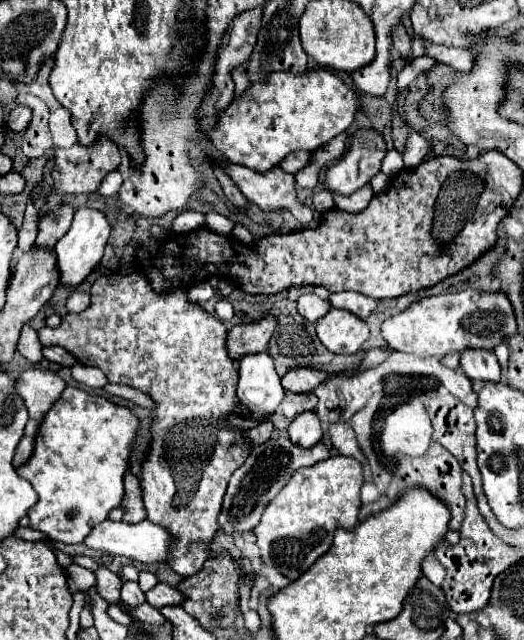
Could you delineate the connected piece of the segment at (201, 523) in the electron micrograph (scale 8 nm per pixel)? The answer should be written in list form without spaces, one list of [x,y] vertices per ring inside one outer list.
[[[131,272],[127,276],[111,274],[97,278],[91,288],[91,306],[85,312],[67,314],[57,328],[43,326],[37,334],[43,346],[61,346],[71,352],[77,362],[101,368],[109,382],[133,386],[151,394],[157,402],[151,426],[151,454],[143,462],[141,472],[143,502],[147,518],[167,528],[175,540],[175,544],[171,544],[171,560],[167,560],[169,568],[177,574],[197,574],[209,557],[207,544],[211,544],[219,528],[217,516],[221,512],[227,480],[231,472],[245,462],[251,450],[249,442],[241,436],[243,430],[225,424],[225,416],[235,414],[237,404],[237,366],[225,350],[227,328],[201,306],[191,304],[185,290],[177,288],[169,294],[157,294],[141,272]]]

